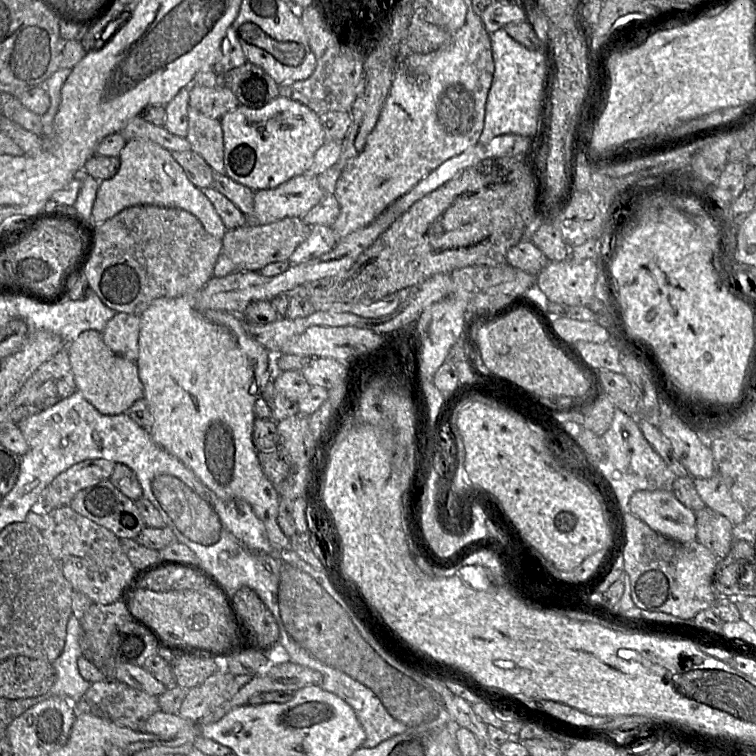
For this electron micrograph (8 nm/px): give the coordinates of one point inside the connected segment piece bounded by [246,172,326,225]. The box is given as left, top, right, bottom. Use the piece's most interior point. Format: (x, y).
(294, 198)

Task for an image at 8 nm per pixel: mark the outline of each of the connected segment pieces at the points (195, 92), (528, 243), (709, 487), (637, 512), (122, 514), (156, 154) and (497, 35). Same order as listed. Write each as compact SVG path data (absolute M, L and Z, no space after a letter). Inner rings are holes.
M221 83L215 87L195 84L190 90L189 106L211 118L221 119L238 105L234 93Z
M523 239L509 248L506 260L514 268L537 275L550 262L546 255L530 239Z
M715 465L715 474L710 478L694 478L693 483L695 486L695 489L702 499L702 501L705 503L706 507L709 507L713 509L714 511L722 514L725 516L733 525L738 525L742 523L747 515L747 511L742 507L740 503L738 503L731 495L728 487L724 483L723 479L721 478L720 474L716 471L716 465Z
M639 490L632 494L629 501L630 513L653 531L673 541L692 542L696 540L696 514L686 508L671 490Z
M109 479L101 480L80 490L70 501L69 507L76 513L111 531L118 539L136 539L145 522L135 504L120 492Z
M132 139L126 142L119 159L121 163L117 174L100 181L91 218L96 225L135 205L177 207L195 215L212 236L223 238L227 228L214 205L203 191L188 179L184 169L169 150L147 139Z
M504 29L490 34L494 76L488 93L485 109L484 127L477 143L487 144L495 137L516 134L533 137L544 134L547 113L547 87L552 70L552 61L540 51L532 51L511 38Z

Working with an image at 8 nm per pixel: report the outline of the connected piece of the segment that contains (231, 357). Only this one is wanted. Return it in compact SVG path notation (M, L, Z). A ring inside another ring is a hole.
M198 294L182 295L174 298L161 297L155 299L140 315L139 356L136 364L140 380L144 385L144 398L146 399L154 417L153 425L149 430L152 440L157 445L161 446L167 452L182 461L210 490L212 490L221 499L244 500L248 502L255 515L263 522L271 544L275 548L290 549L290 537L283 533L277 521L280 495L277 492L276 487L264 474L258 460L258 451L253 443L253 426L256 419L254 404L261 396L267 382L273 379L273 360L274 355L246 333L244 329L244 320L240 315L205 308L201 306L200 295Z

